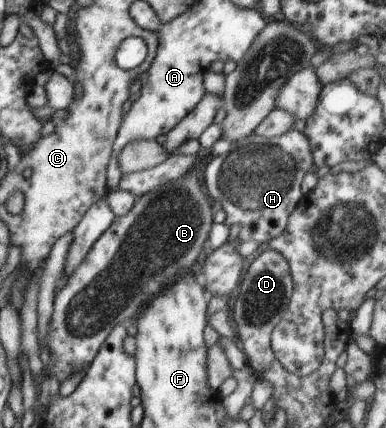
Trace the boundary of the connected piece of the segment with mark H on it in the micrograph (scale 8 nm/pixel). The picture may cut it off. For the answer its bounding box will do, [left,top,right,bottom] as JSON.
[205,129,314,243]

